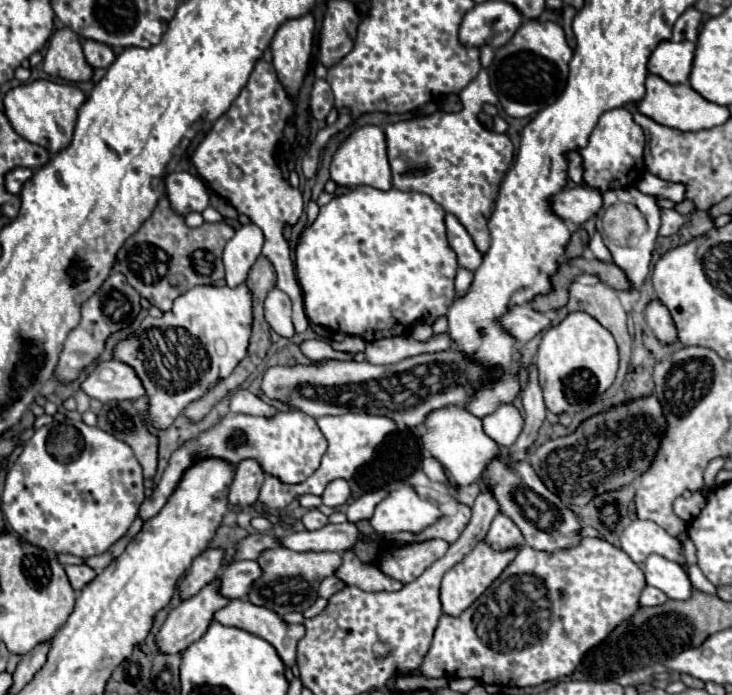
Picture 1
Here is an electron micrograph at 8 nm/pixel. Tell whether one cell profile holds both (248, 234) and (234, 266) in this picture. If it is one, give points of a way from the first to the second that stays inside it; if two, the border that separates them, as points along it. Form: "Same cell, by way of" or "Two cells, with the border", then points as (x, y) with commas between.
Same cell, by way of (229, 257)

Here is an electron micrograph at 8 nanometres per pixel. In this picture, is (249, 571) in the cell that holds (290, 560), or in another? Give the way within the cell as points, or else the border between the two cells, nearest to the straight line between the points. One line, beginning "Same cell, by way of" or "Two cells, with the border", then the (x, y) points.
Two cells, with the border (246, 600), (246, 596), (249, 594), (249, 589), (251, 588), (251, 585), (261, 576), (262, 573), (261, 567), (259, 567), (257, 560)

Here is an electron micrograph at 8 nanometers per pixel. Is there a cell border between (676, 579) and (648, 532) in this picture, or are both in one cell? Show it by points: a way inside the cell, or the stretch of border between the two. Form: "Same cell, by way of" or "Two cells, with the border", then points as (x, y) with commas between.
Two cells, with the border (642, 566), (652, 554), (662, 555), (682, 565)

